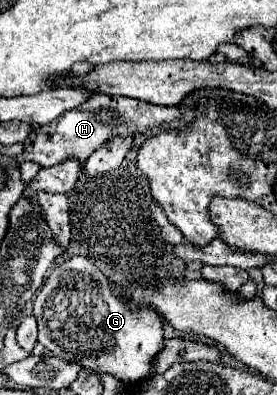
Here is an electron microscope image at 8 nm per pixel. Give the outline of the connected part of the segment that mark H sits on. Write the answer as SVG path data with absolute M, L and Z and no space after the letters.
M94 93L84 107L72 109L70 113L64 113L56 121L52 121L46 127L40 127L30 133L30 137L24 141L24 161L34 161L40 167L52 167L64 159L78 157L82 163L86 157L100 149L104 141L112 135L138 135L138 133L148 133L150 129L176 119L180 113L174 107L162 107L154 103L146 103L140 99L130 99L130 97L116 97L116 95L104 95L104 93Z

